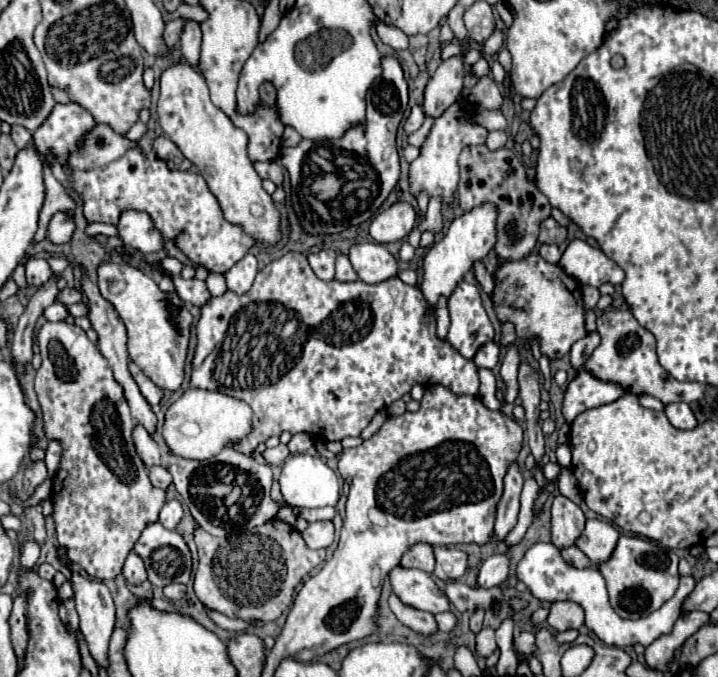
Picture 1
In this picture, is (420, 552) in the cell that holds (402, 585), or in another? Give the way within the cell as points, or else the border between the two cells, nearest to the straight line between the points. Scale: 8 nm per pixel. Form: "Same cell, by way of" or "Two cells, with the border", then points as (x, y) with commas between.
Two cells, with the border (400, 564), (406, 568), (422, 569), (423, 571), (426, 571), (427, 573), (433, 575)

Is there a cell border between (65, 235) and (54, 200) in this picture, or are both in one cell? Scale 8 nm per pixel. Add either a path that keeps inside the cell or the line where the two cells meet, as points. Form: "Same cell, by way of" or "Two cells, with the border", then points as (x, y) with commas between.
Two cells, with the border (46, 238), (46, 230), (49, 226), (50, 220), (53, 218), (53, 215), (55, 215), (55, 213), (60, 212), (70, 212)

